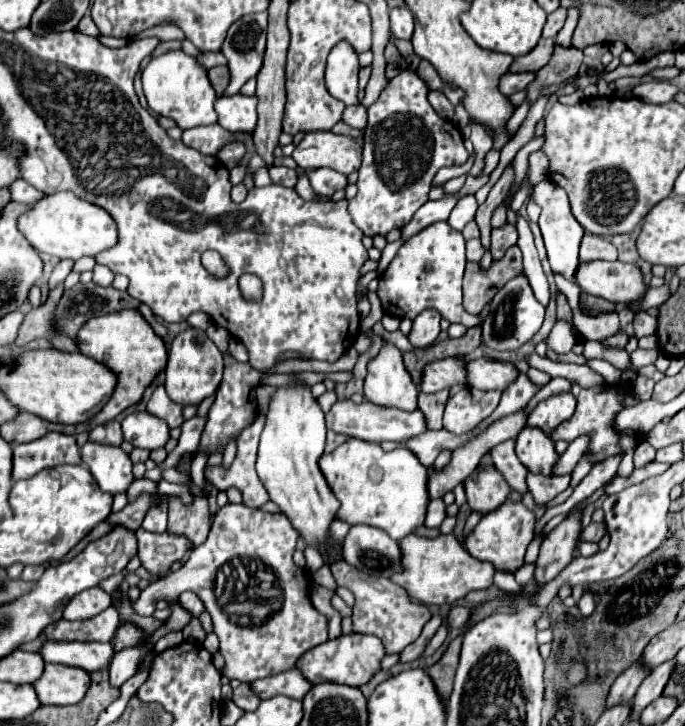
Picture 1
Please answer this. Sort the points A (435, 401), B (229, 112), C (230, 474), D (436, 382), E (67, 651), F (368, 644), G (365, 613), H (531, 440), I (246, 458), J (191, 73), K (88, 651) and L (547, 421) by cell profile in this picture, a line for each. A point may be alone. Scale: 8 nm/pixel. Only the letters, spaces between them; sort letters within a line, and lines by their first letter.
A
B
C I
D
E K
F
G
H
J
L

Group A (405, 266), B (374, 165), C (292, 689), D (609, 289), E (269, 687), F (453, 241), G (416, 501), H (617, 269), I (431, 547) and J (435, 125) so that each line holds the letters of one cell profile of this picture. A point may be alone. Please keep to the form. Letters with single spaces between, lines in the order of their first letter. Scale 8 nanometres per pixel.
A F
B J
C E
D H
G
I

